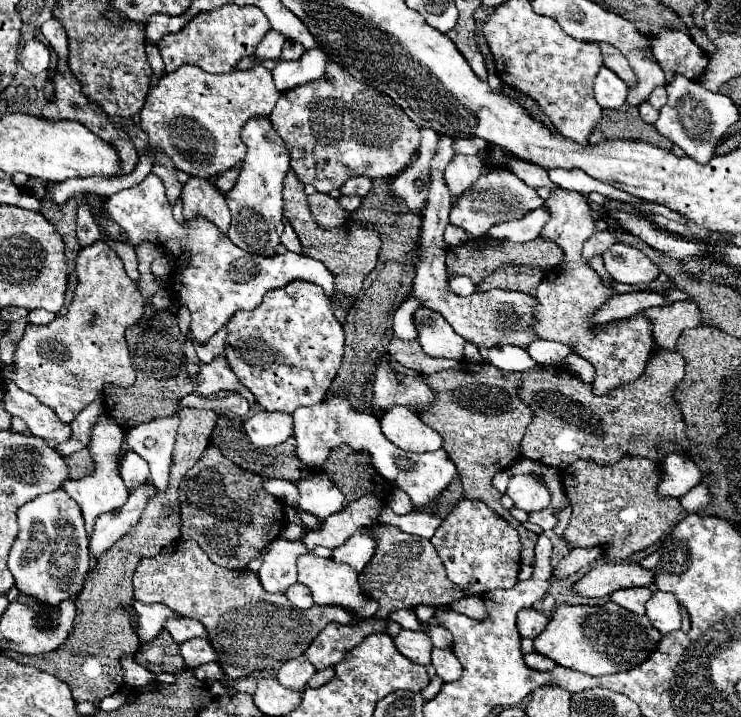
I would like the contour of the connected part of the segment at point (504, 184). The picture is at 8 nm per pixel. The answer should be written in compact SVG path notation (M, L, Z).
M485 170L481 178L461 194L459 200L455 200L451 208L451 224L463 226L463 230L471 236L483 236L493 224L509 222L523 218L527 212L539 208L543 200L537 196L533 188L529 188L521 178L517 178L509 170Z

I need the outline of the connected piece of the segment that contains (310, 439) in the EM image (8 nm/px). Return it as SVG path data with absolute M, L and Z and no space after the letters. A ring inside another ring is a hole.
M343 392L329 394L323 402L315 404L315 406L299 408L297 412L293 412L293 418L295 418L295 436L297 436L295 454L305 464L319 470L323 466L325 458L329 456L329 450L333 450L335 446L341 446L341 444L345 444L353 450L359 450L359 452L369 452L371 464L377 468L377 472L387 482L391 482L395 488L403 490L411 498L415 510L421 510L427 504L435 502L439 498L439 494L457 476L457 468L453 462L449 462L449 454L443 448L435 450L435 452L421 452L421 454L399 450L393 442L389 442L385 438L385 434L379 428L377 418L369 412L355 410Z

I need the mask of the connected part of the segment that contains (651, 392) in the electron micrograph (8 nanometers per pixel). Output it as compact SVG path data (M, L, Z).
M655 352L645 366L643 376L637 380L617 386L609 390L603 396L597 396L593 392L593 384L581 382L569 372L555 368L555 366L535 366L529 372L523 372L523 384L521 384L521 398L527 406L535 412L535 418L531 426L527 426L527 432L521 442L521 454L529 460L541 462L545 466L553 466L563 470L565 466L573 464L577 458L593 460L599 464L613 464L625 454L633 456L645 456L657 466L663 464L663 460L669 454L689 454L691 452L691 440L687 438L687 424L681 414L681 408L677 406L673 398L673 388L681 382L685 374L685 360L677 352Z

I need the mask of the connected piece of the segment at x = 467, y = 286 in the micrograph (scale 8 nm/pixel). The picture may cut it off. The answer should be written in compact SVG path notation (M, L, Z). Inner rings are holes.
M453 276L449 281L449 290L453 294L457 294L457 296L466 297L471 296L477 290L477 286L469 278L465 278L465 276Z

